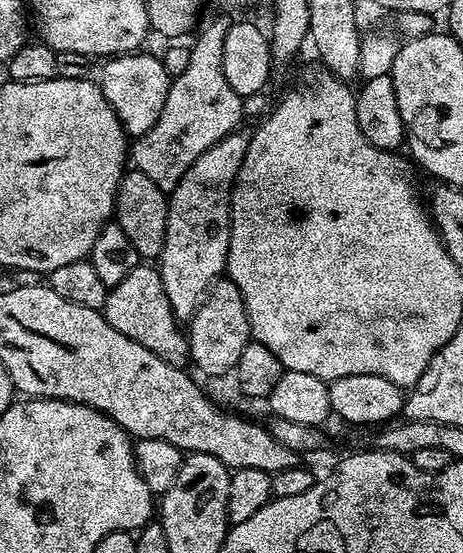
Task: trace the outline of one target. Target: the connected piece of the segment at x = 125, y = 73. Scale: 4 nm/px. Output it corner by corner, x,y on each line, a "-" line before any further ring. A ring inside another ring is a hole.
128,53
117,55
102,64
97,75
100,89
105,93
105,101
113,105
121,125
128,136
138,137
149,133
153,125
157,125
157,117
161,117
161,109
165,109
165,97
169,97
172,76
165,69
162,58
144,53

